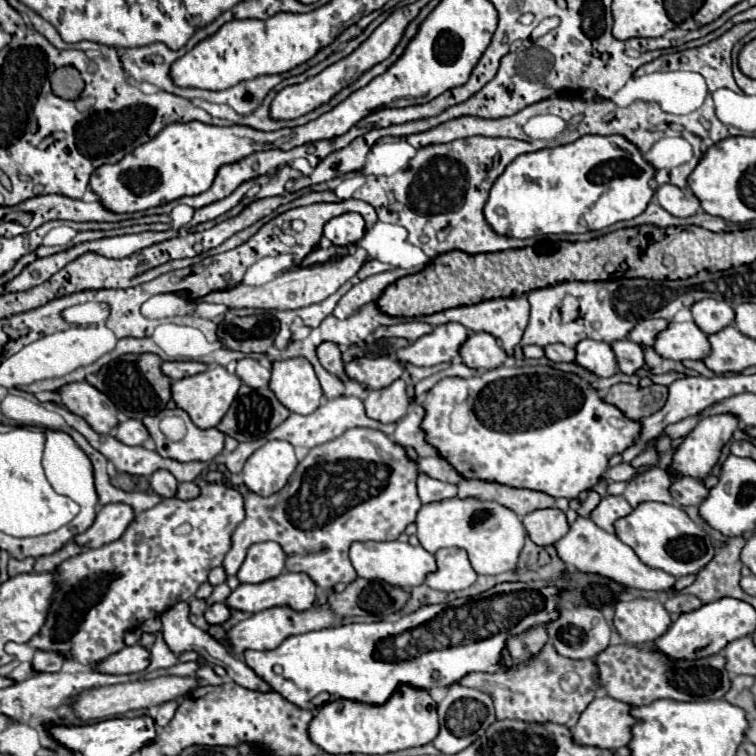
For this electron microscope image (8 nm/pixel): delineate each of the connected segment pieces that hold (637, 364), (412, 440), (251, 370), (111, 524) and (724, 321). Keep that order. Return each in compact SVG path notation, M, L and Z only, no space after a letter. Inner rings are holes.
M625 339L625 341L615 341L611 347L613 347L613 353L617 357L619 369L625 375L635 375L639 369L645 367L645 355L643 355L641 345Z
M417 403L411 405L407 409L407 415L397 423L397 429L391 439L395 439L395 443L399 447L413 447L419 457L429 457L429 455L435 455L437 451L425 443L425 435L419 429L421 419L423 419L421 405L417 405Z
M241 359L241 361L237 361L237 377L245 385L249 385L253 389L259 389L259 387L267 387L269 385L271 369L261 365L255 359Z
M125 503L105 505L97 513L95 523L85 533L77 535L75 541L81 547L103 547L105 543L117 541L133 519L135 519L135 511Z
M703 299L691 307L691 313L693 313L693 321L697 323L697 327L707 335L713 335L733 325L733 307L727 305L725 301Z

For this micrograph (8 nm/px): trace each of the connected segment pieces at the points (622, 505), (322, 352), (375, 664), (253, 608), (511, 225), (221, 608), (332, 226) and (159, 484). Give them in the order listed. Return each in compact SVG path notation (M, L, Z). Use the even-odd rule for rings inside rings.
M623 495L603 497L601 503L597 505L597 509L591 513L591 521L593 521L597 527L601 527L601 529L605 529L605 531L609 531L609 533L615 533L613 523L615 523L617 519L629 515L629 511L633 511L633 509L631 509L631 505L625 501Z
M321 343L321 345L317 347L317 357L319 357L321 365L323 365L329 373L333 373L333 375L337 375L337 377L349 379L349 377L345 375L345 363L343 363L343 359L341 359L341 351L339 351L339 347L337 347L335 343Z
M499 583L493 589L471 597L471 599L455 599L443 605L423 605L417 611L403 615L395 623L377 621L377 623L351 623L339 627L327 627L321 631L309 631L301 635L287 637L277 649L271 651L245 651L245 663L271 685L281 697L301 709L313 709L309 701L319 693L329 693L331 701L349 699L369 705L383 705L391 699L393 691L399 685L409 685L417 689L429 691L433 687L433 671L439 673L441 687L449 687L459 683L467 673L485 671L497 673L501 669L503 649L507 639L521 635L533 627L553 623L557 619L557 599L559 587L535 587L533 583ZM381 643L381 659L377 659L377 645ZM281 665L283 675L275 675L273 667Z
M281 573L275 579L249 585L241 583L227 597L227 605L237 611L259 613L271 607L291 607L293 611L307 611L315 605L317 585L305 573Z
M585 135L569 145L519 155L495 181L485 219L495 233L517 239L599 231L645 211L655 195L649 185L655 173L657 169L623 135Z
M215 603L215 605L211 605L209 609L207 609L207 613L205 613L205 619L207 619L207 623L211 623L211 625L223 625L227 619L231 617L231 609L229 607L225 607L225 603Z
M345 213L331 219L325 225L325 237L333 245L349 247L349 245L355 245L363 237L363 227L365 227L365 221L359 213Z
M155 471L151 475L151 487L157 495L171 499L177 495L177 479L169 471Z

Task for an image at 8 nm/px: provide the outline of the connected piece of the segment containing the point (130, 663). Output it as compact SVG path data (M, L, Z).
M143 645L123 647L119 653L107 657L97 665L103 673L143 673L151 663L151 653Z

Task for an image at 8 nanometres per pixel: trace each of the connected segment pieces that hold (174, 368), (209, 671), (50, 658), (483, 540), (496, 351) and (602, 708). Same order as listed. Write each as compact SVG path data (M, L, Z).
M167 361L167 363L163 363L161 369L167 377L177 381L177 379L185 379L185 377L191 377L191 375L205 371L207 365L199 363L199 361L171 361L171 363Z
M205 665L205 667L199 667L197 671L197 679L201 679L201 685L221 685L223 679L213 671L213 667Z
M35 651L35 657L31 661L35 671L45 671L45 673L61 671L63 663L65 663L65 659L59 653L47 653L47 651Z
M455 497L421 507L417 513L417 537L429 553L437 553L443 547L459 547L469 553L469 561L477 575L499 575L517 567L525 541L525 527L511 509L499 503Z
M471 333L461 347L461 359L467 367L477 371L489 371L501 367L507 359L505 349L489 333Z
M601 695L583 711L571 733L581 745L619 749L631 743L633 723L637 723L637 719L631 715L631 705Z

